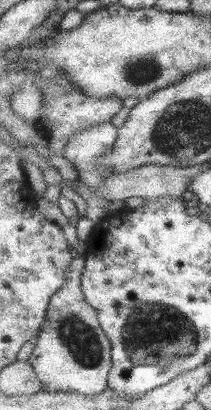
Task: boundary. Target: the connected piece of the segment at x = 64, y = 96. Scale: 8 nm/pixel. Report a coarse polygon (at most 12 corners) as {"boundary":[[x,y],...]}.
{"boundary":[[67,74],[44,79],[40,121],[52,151],[65,157],[69,140],[129,105],[79,90]]}

